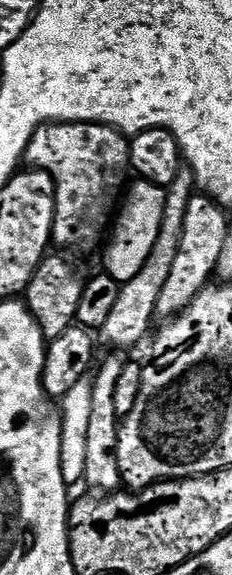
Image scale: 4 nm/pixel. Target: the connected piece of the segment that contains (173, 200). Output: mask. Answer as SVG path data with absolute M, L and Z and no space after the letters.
M189 168L179 170L176 180L172 180L172 184L165 187L165 191L164 220L160 220L160 236L156 236L156 245L148 255L144 268L140 268L139 274L132 276L132 280L121 283L120 297L116 299L112 313L100 331L100 338L102 337L110 348L117 348L122 352L126 352L129 346L136 345L146 333L147 335L151 333L150 325L153 324L158 314L160 291L164 289L164 283L167 282L168 275L172 272L176 252L180 252L180 240L184 232L184 212L188 212L188 204L196 197L193 172Z

